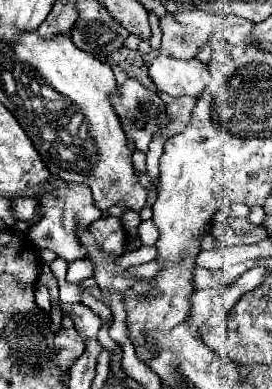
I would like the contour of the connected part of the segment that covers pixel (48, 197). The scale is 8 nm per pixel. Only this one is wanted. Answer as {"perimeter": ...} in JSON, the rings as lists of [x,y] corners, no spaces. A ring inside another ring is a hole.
{"perimeter":[[[61,180],[61,188],[49,188],[45,194],[41,194],[39,198],[39,208],[41,208],[41,220],[37,224],[33,224],[29,228],[29,238],[33,240],[33,244],[43,250],[49,248],[53,250],[59,258],[65,258],[67,262],[77,260],[77,258],[85,258],[85,248],[79,244],[79,238],[75,234],[75,224],[77,220],[87,226],[93,220],[101,218],[101,212],[95,206],[91,188],[87,184],[79,184],[79,182],[63,182]]]}

